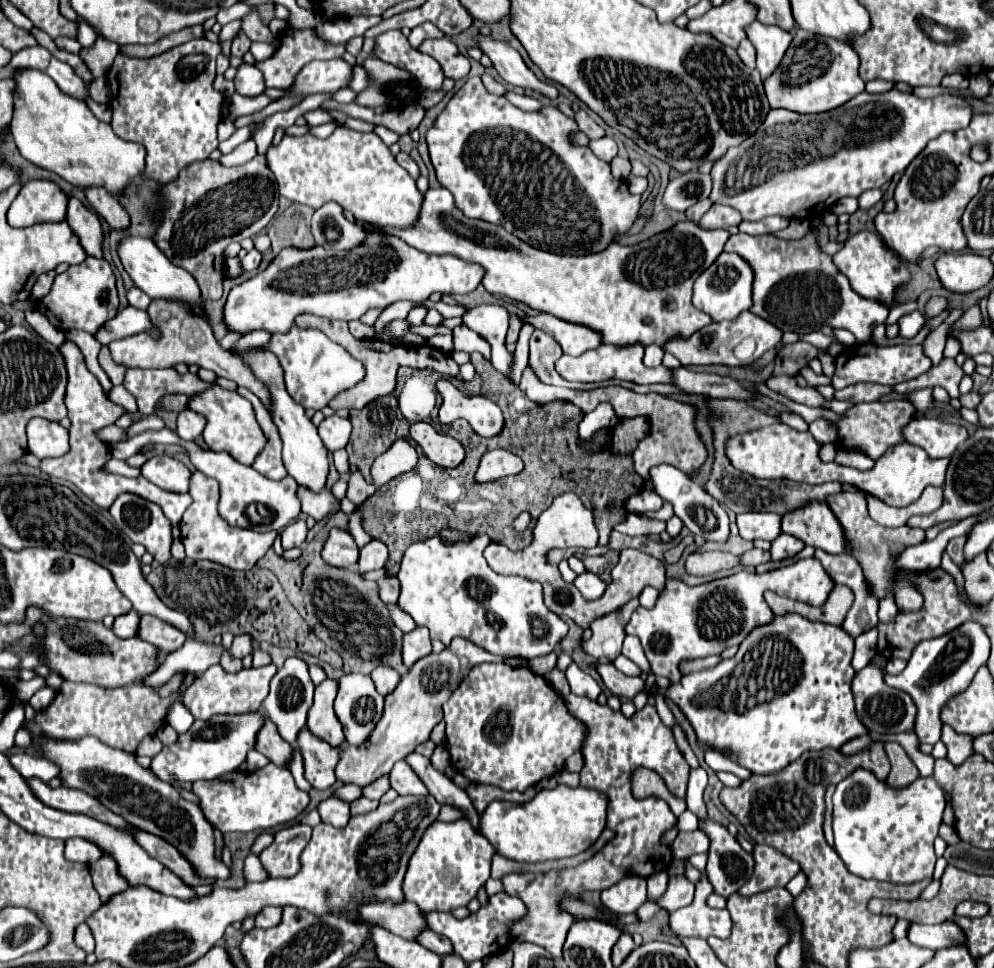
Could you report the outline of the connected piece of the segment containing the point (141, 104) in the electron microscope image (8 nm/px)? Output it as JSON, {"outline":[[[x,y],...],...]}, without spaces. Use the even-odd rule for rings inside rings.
{"outline":[[[195,38],[187,44],[173,48],[171,52],[153,58],[131,58],[127,54],[117,54],[113,66],[107,72],[107,84],[111,88],[111,128],[123,140],[139,142],[147,150],[145,158],[145,178],[155,182],[171,182],[177,178],[179,170],[209,158],[217,148],[217,124],[223,118],[225,96],[213,88],[215,80],[215,58],[221,52],[219,42],[209,42],[207,38]]]}

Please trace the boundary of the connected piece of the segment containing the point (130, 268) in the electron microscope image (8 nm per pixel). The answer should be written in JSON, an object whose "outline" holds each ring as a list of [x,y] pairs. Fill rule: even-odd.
{"outline":[[[125,236],[121,242],[119,242],[119,258],[121,258],[121,264],[125,268],[125,272],[133,278],[135,286],[141,288],[143,292],[147,292],[151,298],[165,298],[165,300],[181,300],[181,302],[187,302],[195,308],[197,314],[201,314],[205,318],[205,312],[201,310],[199,312],[199,286],[197,282],[193,280],[191,274],[187,274],[187,270],[183,268],[177,268],[173,266],[165,254],[155,246],[155,242],[151,238],[143,238],[143,236]]]}

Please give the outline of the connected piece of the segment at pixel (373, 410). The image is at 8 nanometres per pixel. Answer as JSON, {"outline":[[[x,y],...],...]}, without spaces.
{"outline":[[[383,396],[379,400],[373,400],[371,404],[367,404],[361,410],[351,410],[349,420],[353,424],[351,440],[345,446],[345,450],[349,454],[349,462],[353,466],[357,466],[359,472],[365,476],[365,480],[371,484],[373,482],[373,478],[371,478],[371,464],[373,464],[373,460],[381,452],[385,452],[385,450],[391,448],[391,444],[395,442],[395,430],[407,430],[409,422],[403,420],[403,416],[399,414],[399,410],[397,410],[397,398],[395,396]]]}

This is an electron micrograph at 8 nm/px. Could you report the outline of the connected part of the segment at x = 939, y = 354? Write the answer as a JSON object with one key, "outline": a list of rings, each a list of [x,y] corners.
{"outline":[[[961,308],[952,310],[949,316],[941,323],[939,327],[931,331],[928,337],[922,343],[925,355],[928,356],[932,365],[936,366],[943,359],[943,351],[949,328],[957,321],[963,312]]]}

